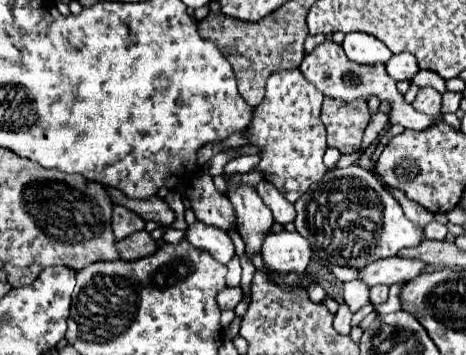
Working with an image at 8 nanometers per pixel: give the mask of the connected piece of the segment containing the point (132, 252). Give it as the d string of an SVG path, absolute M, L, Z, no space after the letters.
M141 230L141 232L127 236L125 240L119 240L117 250L121 254L121 260L137 260L137 258L145 258L153 254L157 250L157 244L149 232Z

